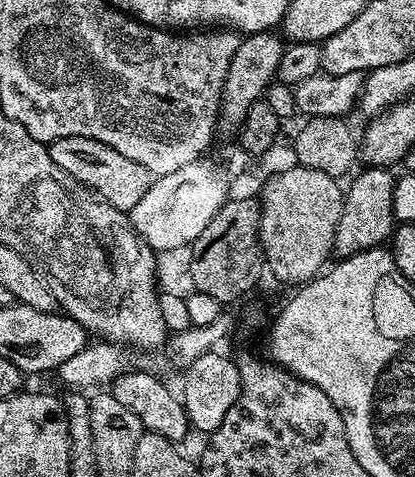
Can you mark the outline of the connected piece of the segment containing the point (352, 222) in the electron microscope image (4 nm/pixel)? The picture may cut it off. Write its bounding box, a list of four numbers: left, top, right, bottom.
[333,165,397,260]

